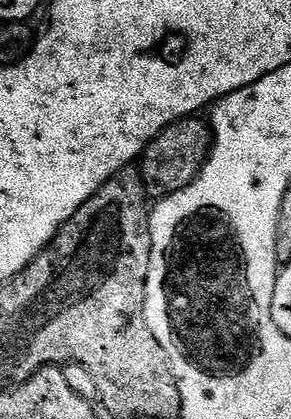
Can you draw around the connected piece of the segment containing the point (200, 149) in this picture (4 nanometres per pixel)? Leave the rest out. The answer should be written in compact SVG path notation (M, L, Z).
M193 115L183 117L180 121L175 121L173 125L162 130L144 148L144 152L138 161L138 168L140 170L140 177L144 180L144 192L149 198L169 197L171 193L182 191L200 173L200 169L204 166L205 161L207 161L212 147L212 131L209 122L207 120L199 121L200 119L199 116Z

